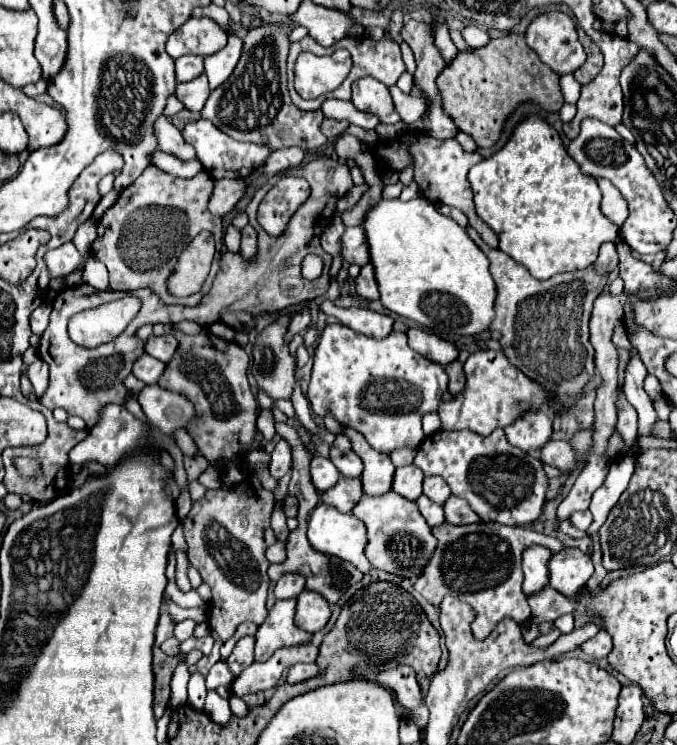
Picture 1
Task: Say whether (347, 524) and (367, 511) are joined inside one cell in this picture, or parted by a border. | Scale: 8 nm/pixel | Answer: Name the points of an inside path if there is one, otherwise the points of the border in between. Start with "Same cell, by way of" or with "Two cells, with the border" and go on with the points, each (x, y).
Two cells, with the border (352, 513), (359, 520), (362, 520), (362, 523), (365, 523), (368, 536), (365, 554), (372, 564), (372, 568)

